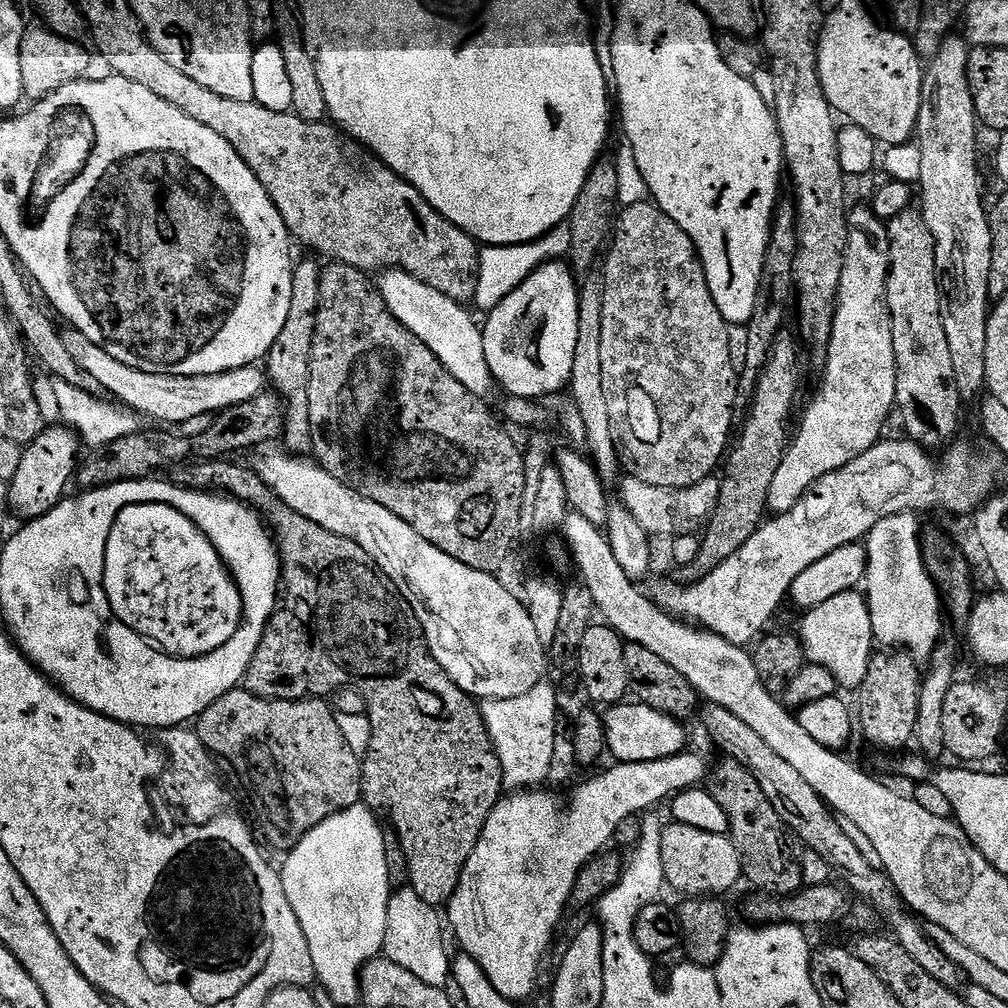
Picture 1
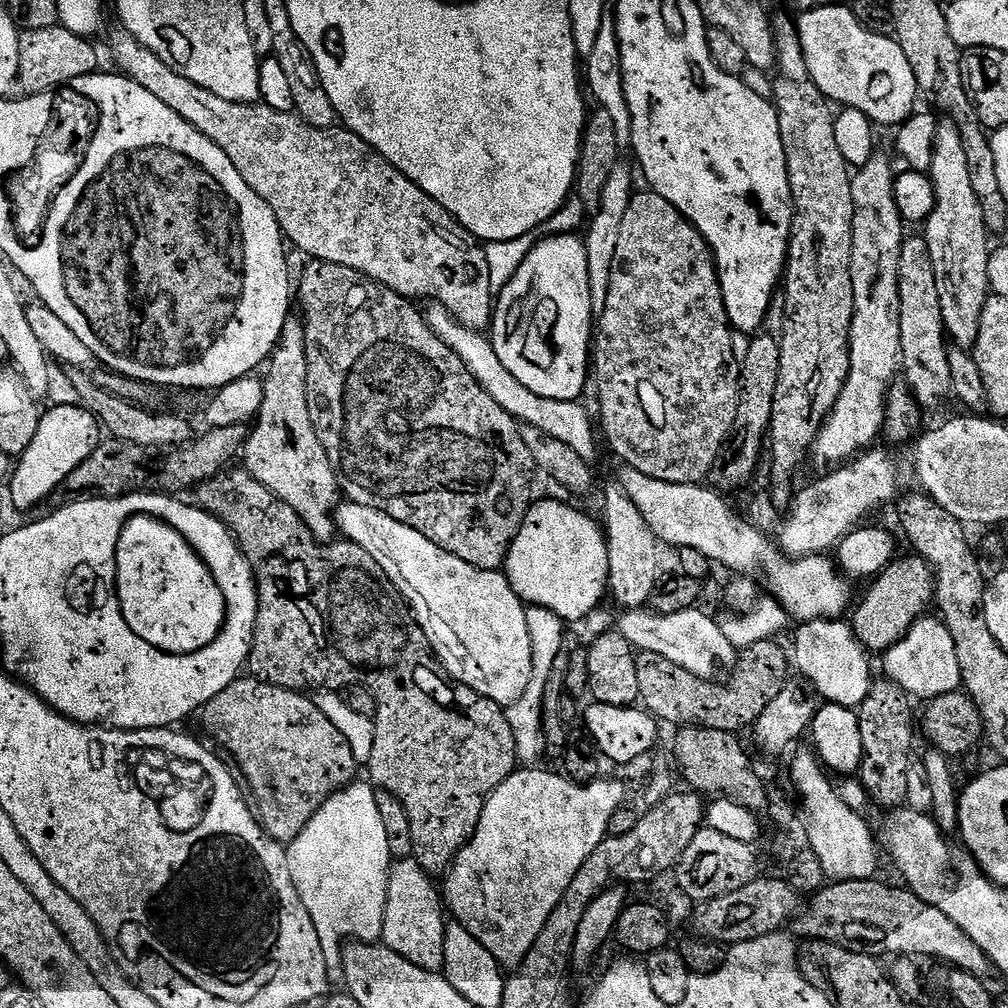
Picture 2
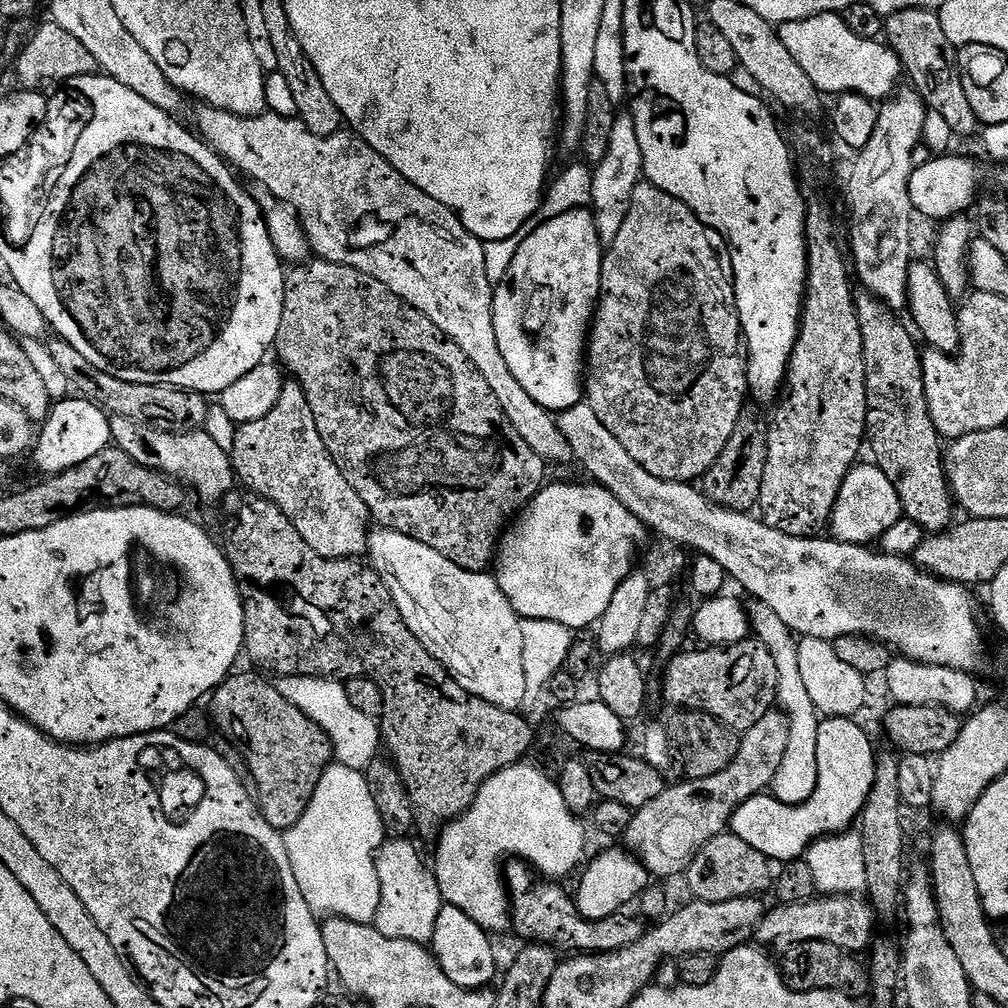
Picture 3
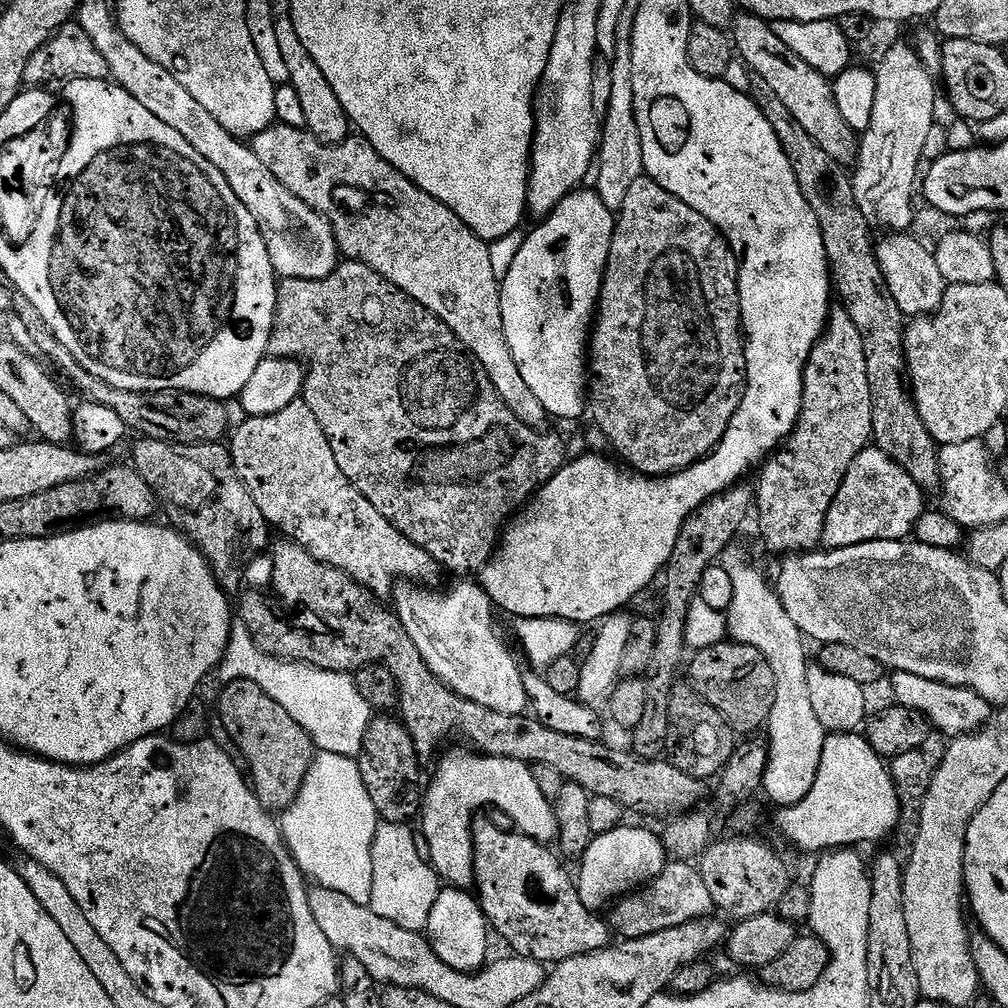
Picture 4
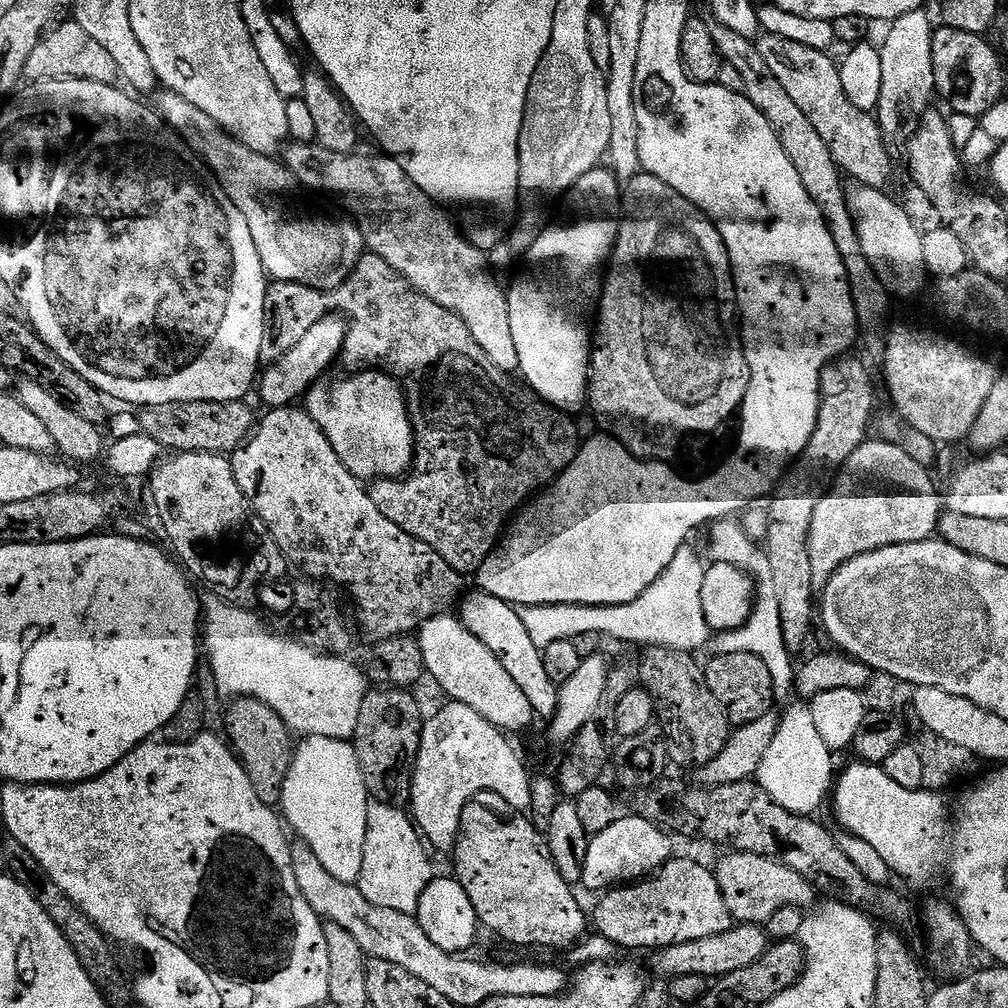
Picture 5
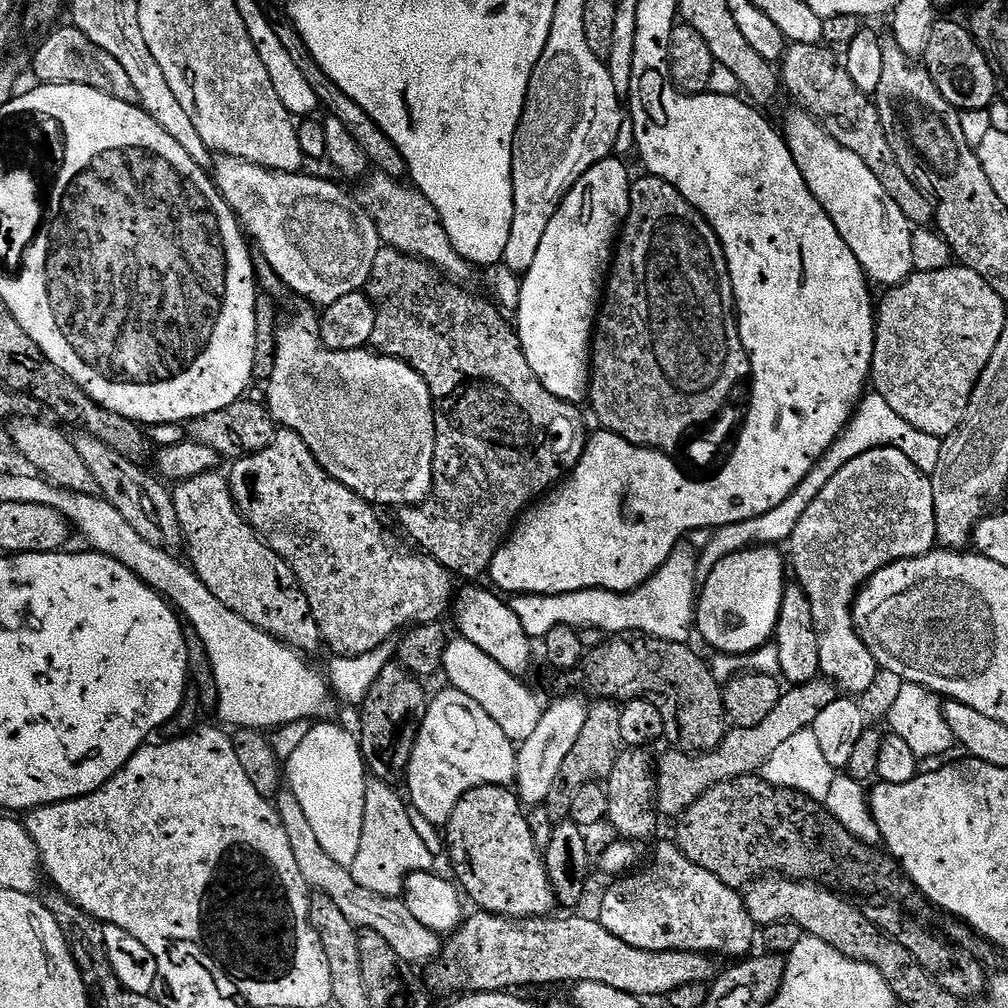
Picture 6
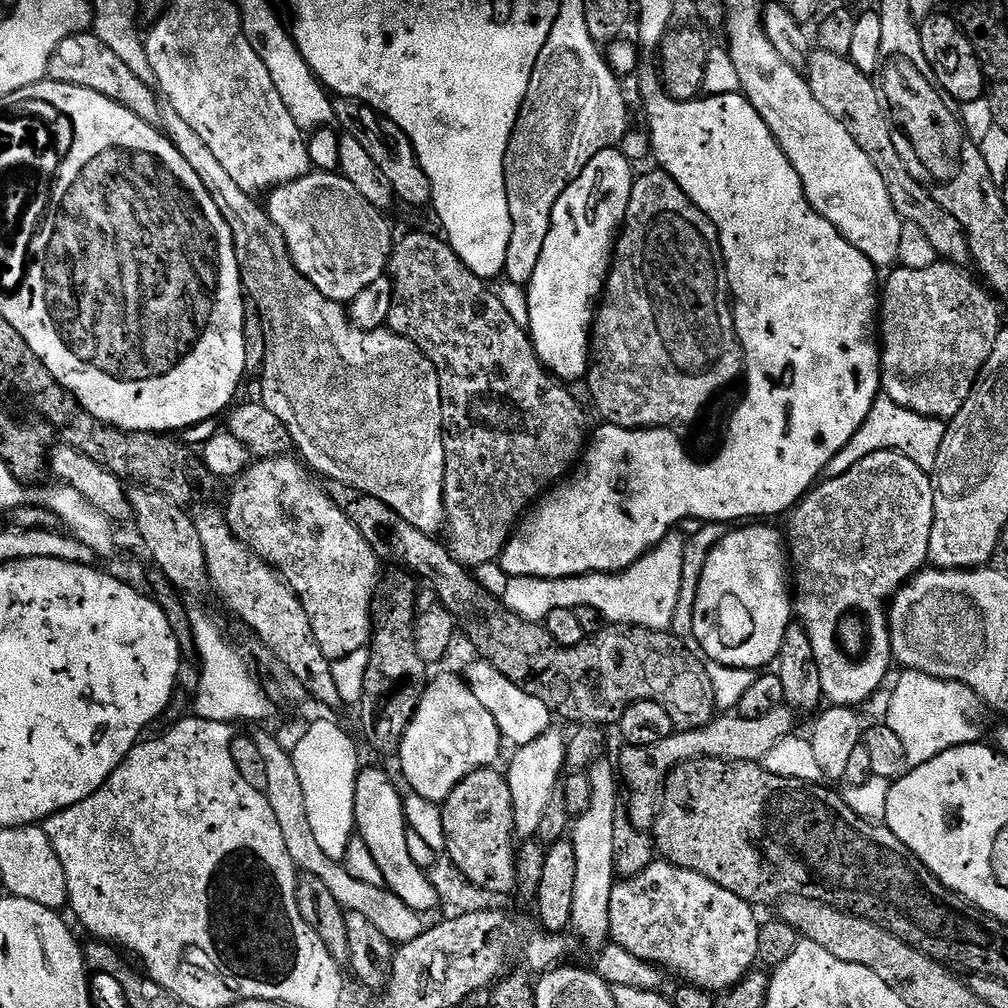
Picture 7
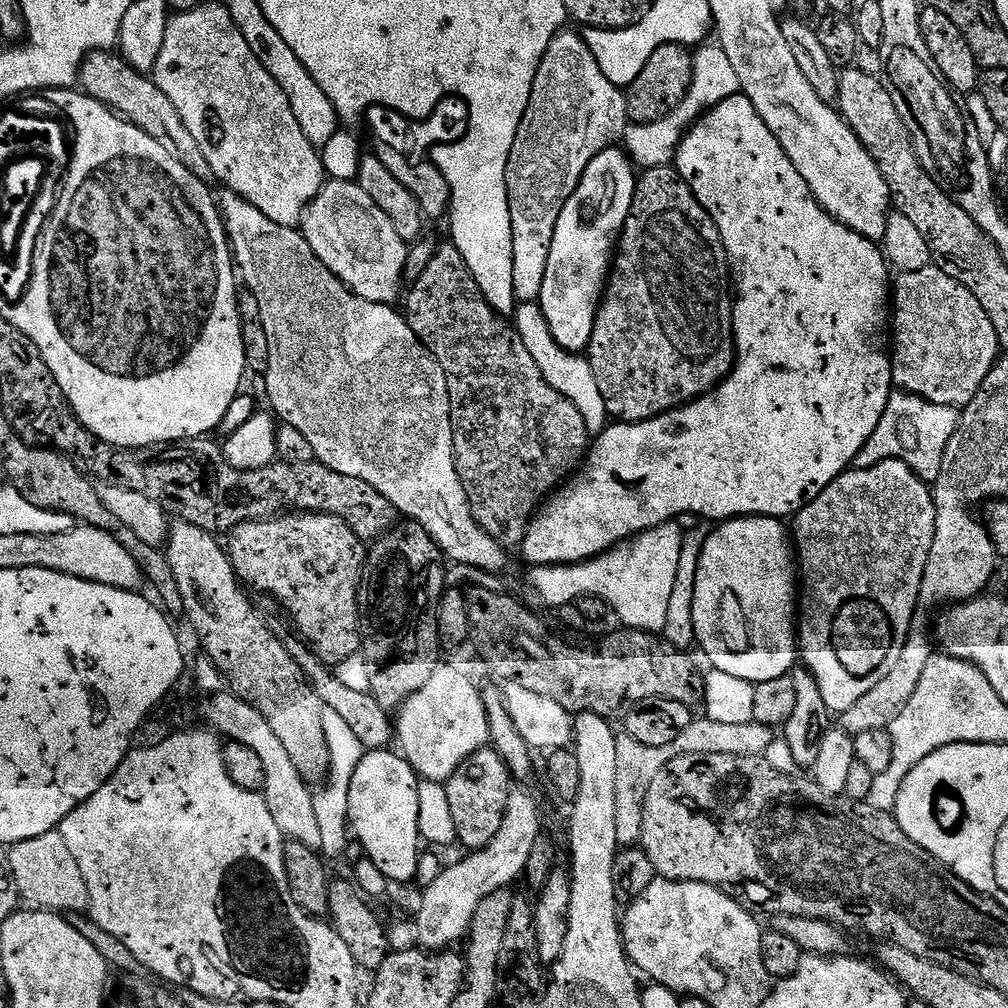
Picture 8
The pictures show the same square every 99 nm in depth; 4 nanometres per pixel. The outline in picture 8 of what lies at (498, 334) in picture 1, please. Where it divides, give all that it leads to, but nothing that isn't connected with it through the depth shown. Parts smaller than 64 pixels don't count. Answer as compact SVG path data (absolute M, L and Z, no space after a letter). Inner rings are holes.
M616 146L602 150L590 162L590 166L586 166L574 194L570 194L566 206L562 206L562 214L556 223L554 238L550 242L546 258L538 303L554 342L558 342L558 346L565 348L567 352L583 353L590 342L598 301L601 299L602 289L607 285L610 265L614 260L614 241L624 231L624 223L630 214L634 198L638 176L632 171L634 165L627 152Z

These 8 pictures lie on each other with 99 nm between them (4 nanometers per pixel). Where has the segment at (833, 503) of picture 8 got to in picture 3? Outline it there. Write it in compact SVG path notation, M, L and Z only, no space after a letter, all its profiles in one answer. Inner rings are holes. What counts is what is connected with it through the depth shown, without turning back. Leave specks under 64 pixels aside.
M857 463L850 474L846 474L846 482L842 482L838 502L832 511L831 539L841 540L844 544L871 545L879 541L904 516L904 506L898 490L894 490L894 482L890 482L890 478L886 478L884 471L877 468L875 463L864 463Z

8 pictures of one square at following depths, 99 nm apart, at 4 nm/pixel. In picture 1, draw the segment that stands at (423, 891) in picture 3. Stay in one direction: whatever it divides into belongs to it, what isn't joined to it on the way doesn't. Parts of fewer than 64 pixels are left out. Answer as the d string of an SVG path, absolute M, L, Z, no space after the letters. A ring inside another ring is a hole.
M411 886L397 887L388 898L386 914L386 938L383 955L390 962L398 962L402 970L410 970L414 978L422 978L426 986L444 988L452 974L452 960L444 945L446 924L441 913L431 908Z

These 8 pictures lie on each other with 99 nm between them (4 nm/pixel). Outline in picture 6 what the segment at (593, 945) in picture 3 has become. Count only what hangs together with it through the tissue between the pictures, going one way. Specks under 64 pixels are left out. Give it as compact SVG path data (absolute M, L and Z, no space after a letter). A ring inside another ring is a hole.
M483 784L460 799L446 825L446 856L452 859L452 868L457 876L455 879L463 895L469 901L472 899L479 911L507 916L510 920L531 920L553 915L552 908L557 907L556 891L552 889L543 855L535 848L525 805L511 787Z

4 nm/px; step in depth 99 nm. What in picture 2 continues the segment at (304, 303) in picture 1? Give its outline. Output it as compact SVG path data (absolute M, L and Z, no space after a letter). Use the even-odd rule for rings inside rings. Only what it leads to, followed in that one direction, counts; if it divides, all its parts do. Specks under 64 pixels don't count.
M289 315L282 326L280 343L272 351L267 368L268 373L262 376L262 406L242 449L243 467L251 476L258 478L266 490L293 508L316 540L331 541L338 532L334 509L341 503L342 493L334 466L330 466L328 452L322 442L318 442L314 422L310 422L304 322L299 315Z

